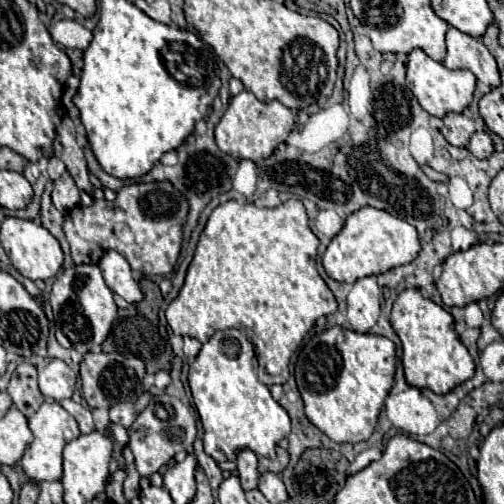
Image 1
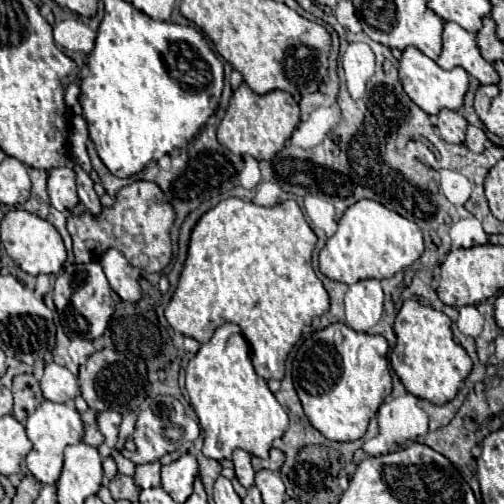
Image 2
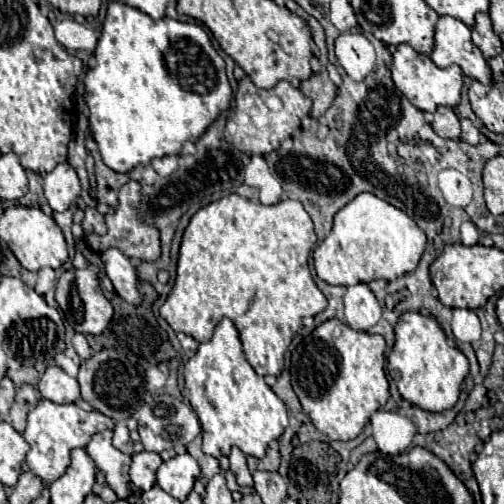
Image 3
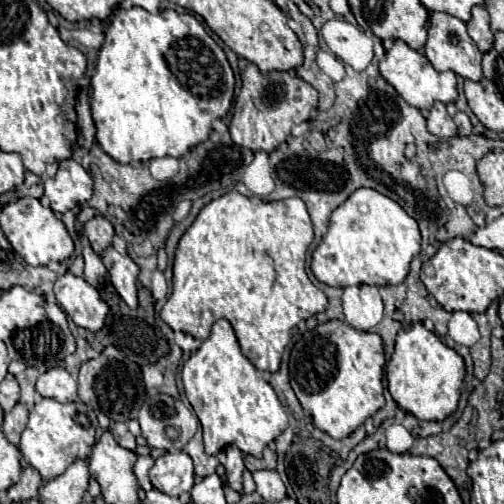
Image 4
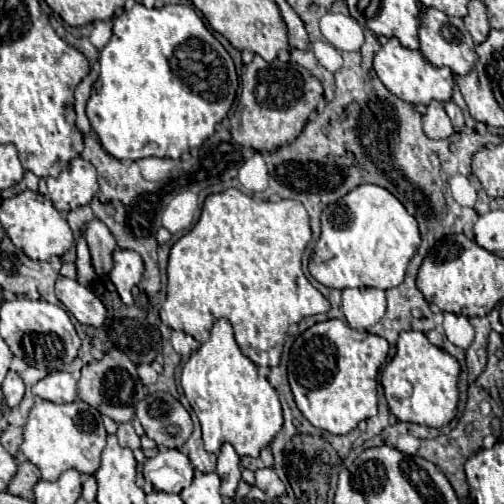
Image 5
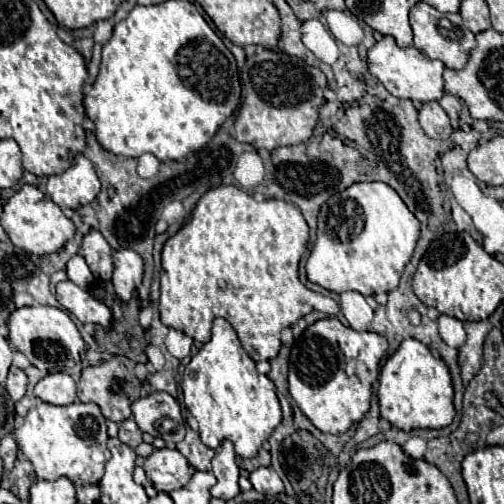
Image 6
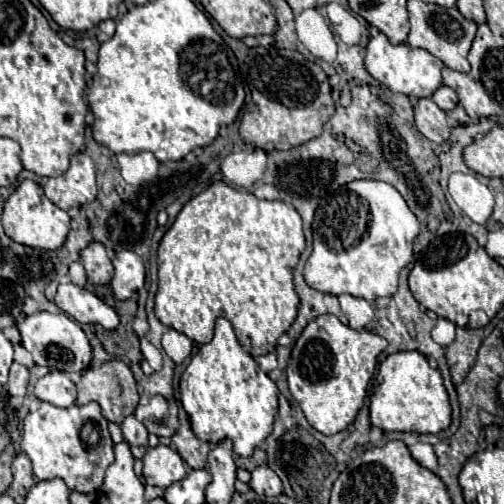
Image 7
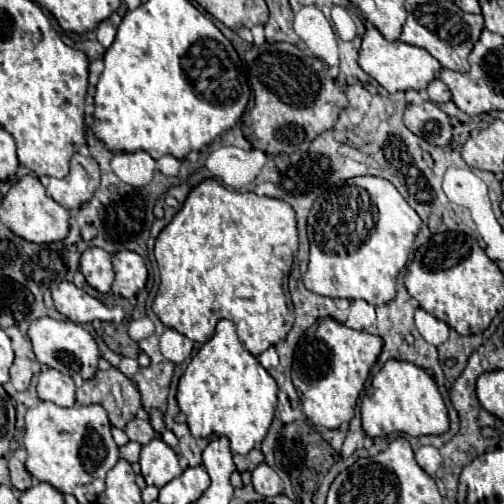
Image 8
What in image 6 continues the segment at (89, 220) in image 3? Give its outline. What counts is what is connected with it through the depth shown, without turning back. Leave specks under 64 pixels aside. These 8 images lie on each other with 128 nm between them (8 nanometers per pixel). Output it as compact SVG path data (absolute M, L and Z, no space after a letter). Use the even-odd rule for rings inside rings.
M92 228L86 236L84 236L84 244L82 244L82 256L86 258L92 274L100 280L110 280L112 278L112 248L110 244L104 240L104 236L100 234L100 230Z

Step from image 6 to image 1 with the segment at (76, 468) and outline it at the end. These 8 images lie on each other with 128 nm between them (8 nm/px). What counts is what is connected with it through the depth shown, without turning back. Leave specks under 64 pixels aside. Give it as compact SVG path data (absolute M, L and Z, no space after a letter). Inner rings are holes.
M46 400L38 412L34 412L34 416L30 416L28 420L30 430L34 434L34 442L30 444L30 448L24 452L22 456L22 468L26 472L28 478L32 478L34 482L42 482L42 480L60 480L62 478L62 448L78 438L80 430L76 420L54 400ZM122 402L122 404L116 404L116 406L110 408L110 422L118 422L126 428L132 426L136 416L138 416L138 412L136 412L132 402Z

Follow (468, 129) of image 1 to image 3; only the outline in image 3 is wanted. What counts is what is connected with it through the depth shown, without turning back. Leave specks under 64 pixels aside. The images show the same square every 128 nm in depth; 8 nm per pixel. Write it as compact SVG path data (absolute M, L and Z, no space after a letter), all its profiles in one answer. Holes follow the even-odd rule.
M440 106L440 108L434 112L432 128L434 128L434 132L436 132L438 136L442 136L442 138L450 138L450 140L460 138L460 118L456 116L456 112L454 112L452 108Z

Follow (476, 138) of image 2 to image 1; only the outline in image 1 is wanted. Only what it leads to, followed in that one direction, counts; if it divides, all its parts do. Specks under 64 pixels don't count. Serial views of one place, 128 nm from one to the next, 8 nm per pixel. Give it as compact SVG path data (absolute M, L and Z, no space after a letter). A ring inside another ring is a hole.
M476 132L476 134L472 134L472 138L470 138L468 150L470 150L476 158L486 160L486 158L492 156L494 146L492 146L492 140L490 140L490 136L488 136L486 132Z

